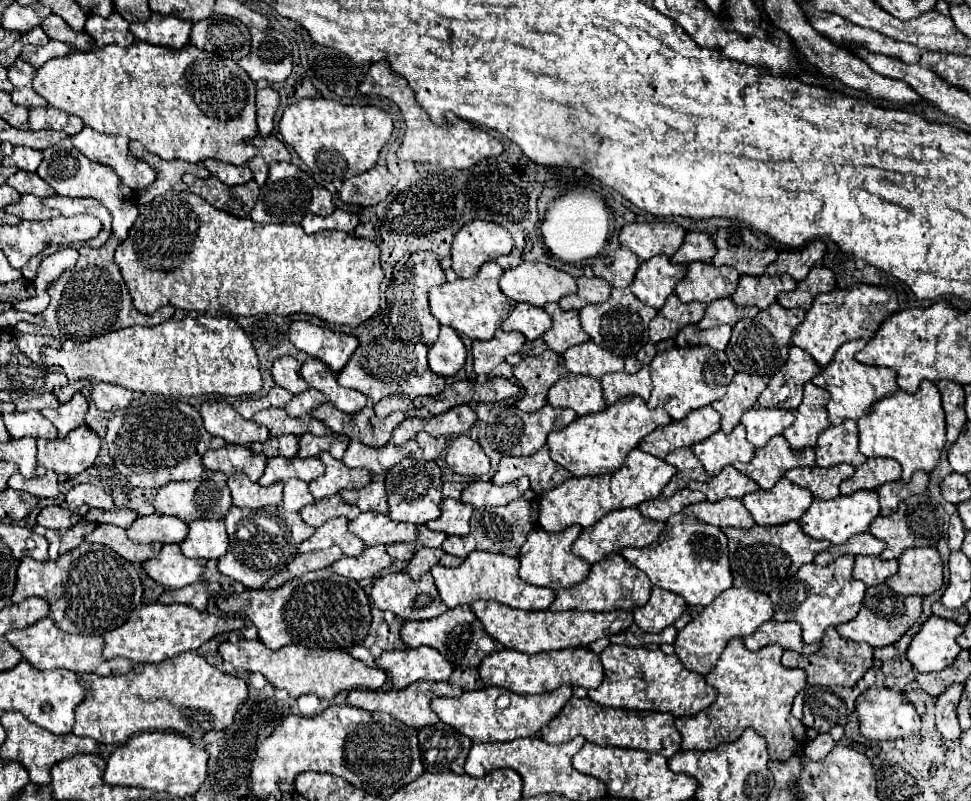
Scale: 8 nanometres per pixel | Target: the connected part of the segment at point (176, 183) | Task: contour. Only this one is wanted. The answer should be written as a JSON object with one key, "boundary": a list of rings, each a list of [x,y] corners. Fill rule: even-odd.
{"boundary":[[[144,154],[144,160],[148,164],[152,164],[156,170],[158,170],[158,180],[150,186],[150,188],[144,188],[140,192],[136,192],[136,200],[140,204],[148,204],[154,196],[160,196],[160,194],[166,194],[168,190],[188,190],[188,186],[182,182],[182,176],[186,172],[198,176],[198,178],[208,178],[210,172],[202,166],[202,164],[190,164],[190,162],[184,162],[184,160],[162,160],[158,158],[156,154]]]}

